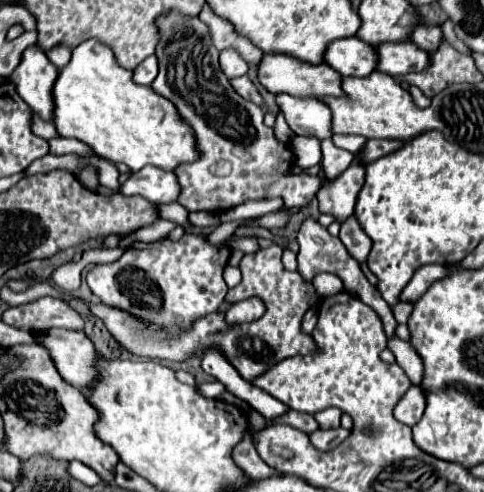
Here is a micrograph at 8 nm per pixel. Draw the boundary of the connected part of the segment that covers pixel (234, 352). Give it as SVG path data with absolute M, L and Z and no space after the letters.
M271 245L267 249L259 249L251 255L245 255L239 263L243 281L235 289L229 289L225 301L233 305L249 297L259 297L265 303L265 313L261 319L251 323L229 325L225 321L225 315L221 311L215 311L211 315L205 315L203 319L197 319L197 323L191 325L191 331L183 331L183 335L175 335L175 339L163 339L159 331L151 331L151 327L143 327L143 323L139 323L139 319L131 319L127 311L119 311L117 307L107 307L105 303L91 303L89 307L105 323L111 335L133 355L181 363L191 359L197 351L205 353L207 349L221 347L221 353L239 371L239 375L251 381L253 377L265 373L269 367L277 365L287 357L295 357L299 353L303 355L315 353L315 343L311 335L305 335L301 331L301 319L311 307L319 303L319 295L315 293L313 285L307 283L297 271L287 271L283 267L281 255L283 249L279 245Z

